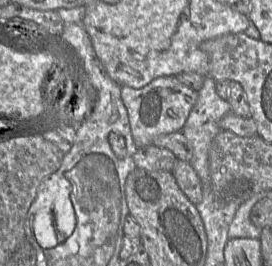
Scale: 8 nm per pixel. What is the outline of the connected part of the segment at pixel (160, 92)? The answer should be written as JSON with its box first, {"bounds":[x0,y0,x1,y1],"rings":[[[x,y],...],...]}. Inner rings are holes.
{"bounds":[121,76,198,148],"rings":[[[175,76],[158,77],[140,89],[121,86],[121,99],[128,113],[132,137],[137,148],[151,145],[159,135],[181,131],[197,97],[198,92],[181,84]]]}

